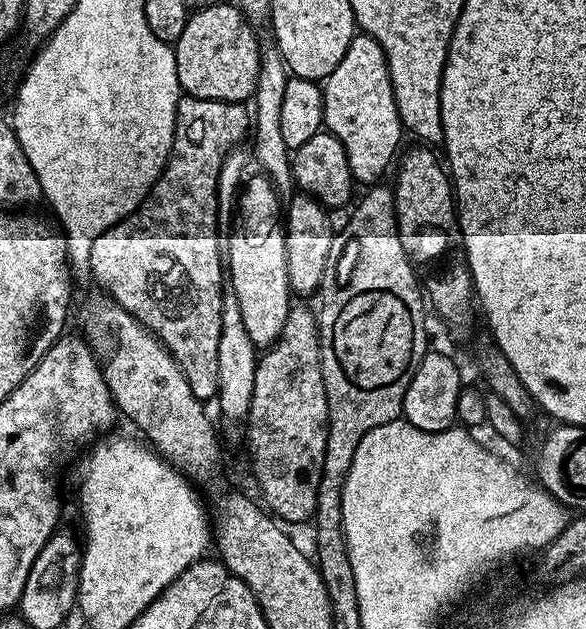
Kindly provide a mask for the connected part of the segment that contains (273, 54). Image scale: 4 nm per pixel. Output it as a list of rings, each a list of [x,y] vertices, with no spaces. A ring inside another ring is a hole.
[[[268,44],[261,49],[260,73],[252,99],[254,108],[254,136],[256,132],[256,160],[260,163],[259,171],[272,181],[280,198],[287,197],[293,191],[292,161],[290,149],[282,139],[282,101],[289,80],[287,67],[275,45]],[[288,192],[288,193],[287,193]]]

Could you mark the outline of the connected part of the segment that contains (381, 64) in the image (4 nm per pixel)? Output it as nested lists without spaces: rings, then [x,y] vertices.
[[[353,36],[342,62],[338,62],[338,66],[334,66],[334,70],[323,81],[322,91],[323,127],[334,134],[338,142],[342,142],[342,150],[346,150],[346,162],[350,162],[353,181],[357,185],[364,184],[363,186],[372,186],[383,181],[380,179],[383,178],[384,171],[393,167],[401,151],[402,125],[382,46],[378,46],[378,42],[369,36]]]

